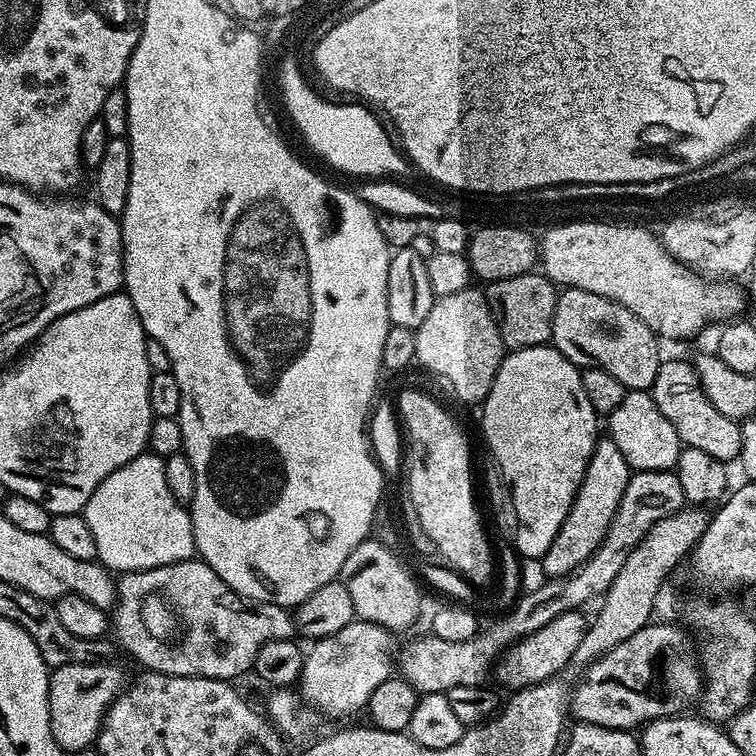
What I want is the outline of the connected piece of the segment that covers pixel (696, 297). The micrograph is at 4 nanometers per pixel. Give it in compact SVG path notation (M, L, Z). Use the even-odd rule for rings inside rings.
M581 224L581 228L560 228L560 231L544 232L538 240L538 260L544 263L543 275L553 284L564 288L581 288L590 294L610 298L626 310L633 312L639 320L646 322L657 337L668 340L688 340L696 336L707 324L719 325L739 317L744 308L746 292L736 282L713 282L690 270L675 268L672 260L659 252L658 245L648 236L634 234L632 228L596 228L596 224Z

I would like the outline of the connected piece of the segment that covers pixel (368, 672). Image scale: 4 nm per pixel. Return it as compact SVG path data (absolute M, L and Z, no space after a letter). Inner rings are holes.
M355 619L350 622L350 626L342 626L338 634L330 634L326 638L315 641L311 645L312 649L307 649L304 657L304 665L301 666L300 679L298 681L298 691L309 705L317 709L325 708L328 712L337 712L340 716L348 716L351 712L367 709L370 694L374 694L377 686L382 686L388 677L394 672L394 656L388 651L392 648L393 633L388 629L378 626L374 622L366 622L362 619Z

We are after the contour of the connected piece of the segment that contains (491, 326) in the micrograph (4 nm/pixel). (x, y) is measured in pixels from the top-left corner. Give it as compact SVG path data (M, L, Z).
M473 286L458 290L458 294L439 297L432 304L430 314L426 314L422 326L414 329L416 334L415 363L421 364L428 372L437 372L448 379L450 387L456 391L460 400L468 404L479 405L490 394L500 361L506 355L506 349L500 331L488 308L483 291Z

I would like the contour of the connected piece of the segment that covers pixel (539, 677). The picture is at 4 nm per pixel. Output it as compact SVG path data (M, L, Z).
M580 610L558 614L558 618L546 622L546 626L542 626L542 630L515 640L500 655L498 667L494 672L494 680L505 684L508 690L515 690L529 688L552 676L561 675L565 671L563 668L567 669L571 665L574 650L578 650L578 642L582 642L588 629L590 620L587 615L584 617L584 614Z

